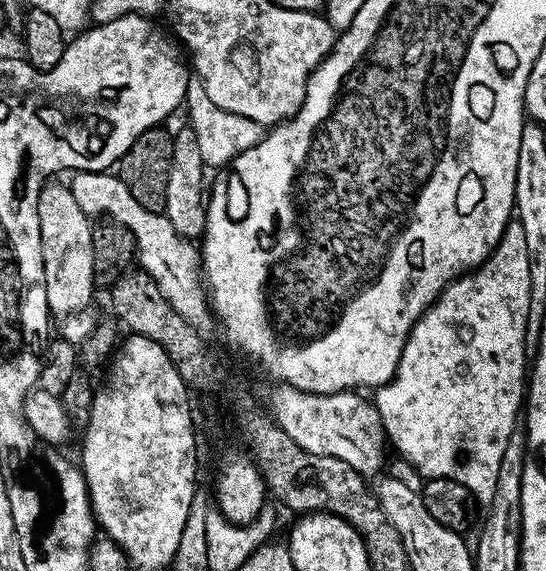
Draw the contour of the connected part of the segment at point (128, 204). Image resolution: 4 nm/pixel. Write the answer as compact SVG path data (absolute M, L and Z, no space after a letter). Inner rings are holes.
M82 171L71 176L70 186L74 193L74 201L90 217L96 215L109 215L113 224L130 229L137 238L137 256L139 266L158 285L162 297L170 301L170 305L180 314L187 323L192 323L197 329L205 329L214 323L214 312L210 306L209 296L206 294L205 284L202 282L202 271L198 266L198 251L192 248L193 244L180 236L174 229L165 214L150 213L150 209L142 209L138 201L134 201L134 193L126 189L126 185L120 180L119 174L105 173L102 171Z

